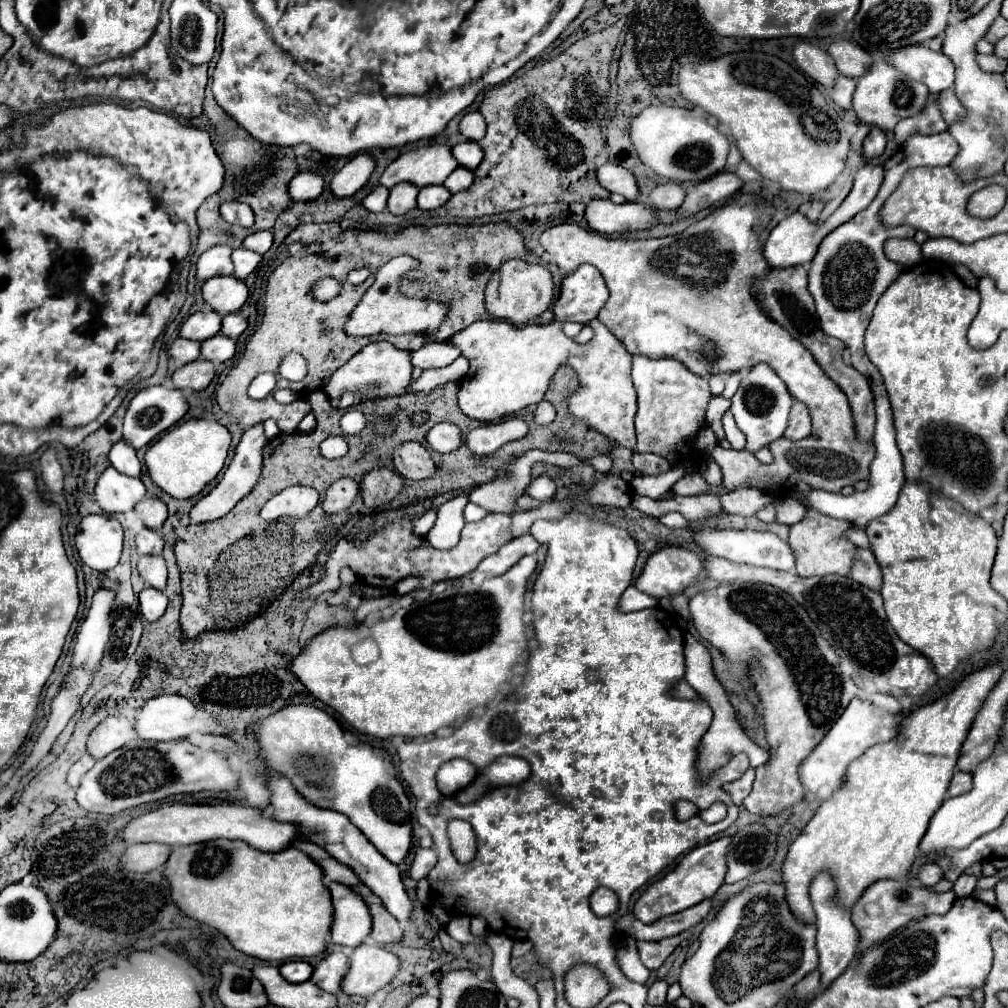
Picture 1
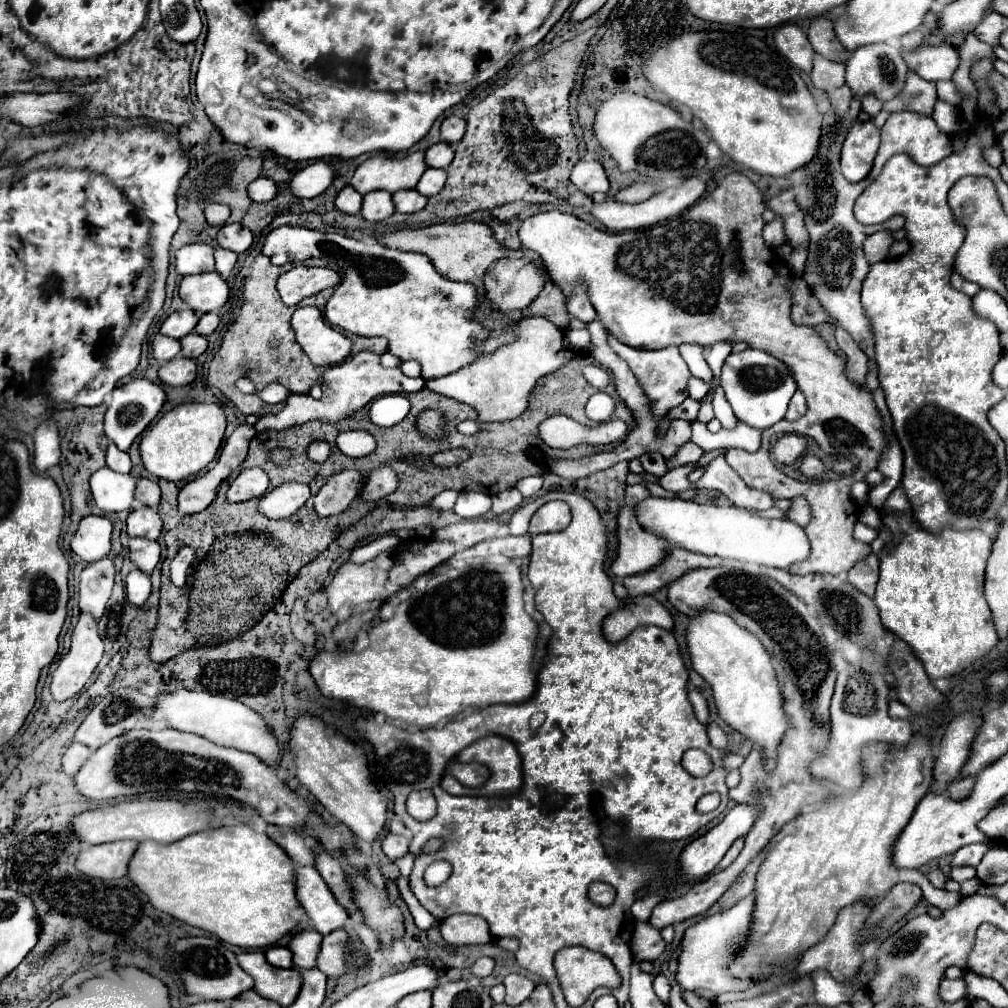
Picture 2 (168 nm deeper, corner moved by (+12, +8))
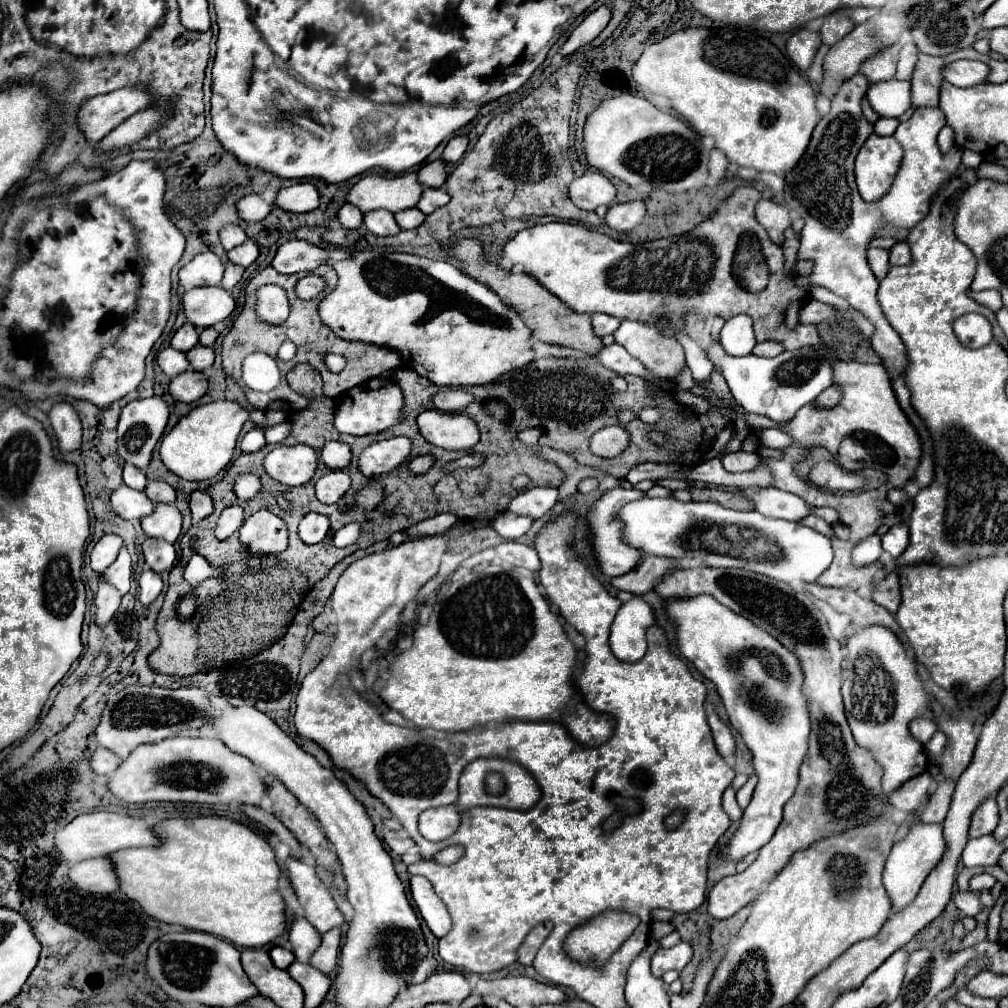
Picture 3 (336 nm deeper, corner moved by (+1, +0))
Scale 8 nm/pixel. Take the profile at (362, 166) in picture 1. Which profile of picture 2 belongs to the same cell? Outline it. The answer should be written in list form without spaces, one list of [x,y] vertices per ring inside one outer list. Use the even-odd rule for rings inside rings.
[[[317,160],[291,178],[291,192],[297,198],[317,198],[323,190],[331,186],[333,174],[337,172],[333,170],[331,162]]]

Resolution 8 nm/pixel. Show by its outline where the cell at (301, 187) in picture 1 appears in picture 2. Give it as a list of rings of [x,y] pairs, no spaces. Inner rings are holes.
[[[261,176],[261,178],[257,178],[255,182],[249,184],[249,196],[251,196],[253,202],[273,200],[277,196],[277,190],[279,190],[277,182],[271,180],[271,178],[265,178],[265,176]]]

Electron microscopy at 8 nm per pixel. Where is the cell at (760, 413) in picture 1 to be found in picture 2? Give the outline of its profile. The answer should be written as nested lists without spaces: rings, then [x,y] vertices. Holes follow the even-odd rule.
[[[747,348],[743,352],[727,356],[721,372],[721,386],[737,420],[757,430],[767,430],[769,426],[783,420],[787,404],[797,390],[797,384],[791,378],[787,366],[755,348]]]

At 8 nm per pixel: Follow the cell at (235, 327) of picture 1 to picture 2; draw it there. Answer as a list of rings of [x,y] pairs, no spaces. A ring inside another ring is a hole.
[[[209,312],[209,314],[203,314],[201,316],[195,332],[197,334],[203,334],[203,336],[209,336],[217,326],[219,326],[219,316],[215,312]]]

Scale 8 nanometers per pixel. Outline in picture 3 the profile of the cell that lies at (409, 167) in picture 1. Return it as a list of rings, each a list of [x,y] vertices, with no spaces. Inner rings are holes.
[[[416,172],[400,176],[370,174],[352,186],[346,202],[354,204],[362,214],[372,210],[388,210],[392,214],[414,208],[422,196],[424,186],[420,186]]]

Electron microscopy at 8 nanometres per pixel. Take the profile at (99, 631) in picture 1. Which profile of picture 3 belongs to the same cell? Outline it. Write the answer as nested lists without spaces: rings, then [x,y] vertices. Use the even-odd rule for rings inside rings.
[[[126,546],[120,548],[118,558],[114,560],[114,564],[104,572],[108,576],[108,580],[122,592],[126,594],[130,590],[130,582],[132,582],[132,562],[130,562],[130,554],[126,550]]]

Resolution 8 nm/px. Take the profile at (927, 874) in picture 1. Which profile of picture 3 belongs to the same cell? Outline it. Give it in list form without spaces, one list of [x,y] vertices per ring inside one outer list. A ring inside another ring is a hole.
[[[958,892],[958,894],[954,894],[954,904],[964,912],[964,916],[970,916],[970,918],[978,916],[984,910],[978,894],[974,894],[974,892],[968,892],[968,894]]]

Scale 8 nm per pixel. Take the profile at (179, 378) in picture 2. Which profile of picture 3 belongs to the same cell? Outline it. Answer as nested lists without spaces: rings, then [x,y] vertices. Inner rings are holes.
[[[186,370],[170,382],[170,394],[174,400],[192,404],[208,392],[208,378],[204,372]]]

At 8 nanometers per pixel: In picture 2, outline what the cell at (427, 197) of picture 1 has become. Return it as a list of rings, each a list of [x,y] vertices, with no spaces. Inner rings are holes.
[[[401,190],[397,194],[393,194],[393,202],[395,202],[395,210],[403,212],[403,214],[411,214],[411,212],[419,212],[421,208],[425,208],[427,204],[427,196],[423,196],[417,190]]]

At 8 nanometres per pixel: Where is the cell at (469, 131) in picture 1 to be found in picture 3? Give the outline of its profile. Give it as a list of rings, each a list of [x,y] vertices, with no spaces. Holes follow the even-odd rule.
[[[456,136],[456,138],[452,138],[452,140],[448,142],[448,146],[444,148],[442,160],[444,160],[446,164],[456,164],[456,162],[464,156],[466,148],[468,148],[468,138],[466,138],[466,136]]]

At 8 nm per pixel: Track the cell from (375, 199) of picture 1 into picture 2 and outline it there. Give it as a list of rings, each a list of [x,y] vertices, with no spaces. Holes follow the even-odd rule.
[[[345,186],[335,198],[335,206],[345,214],[359,214],[361,194],[357,194],[357,190],[353,190],[353,186]]]

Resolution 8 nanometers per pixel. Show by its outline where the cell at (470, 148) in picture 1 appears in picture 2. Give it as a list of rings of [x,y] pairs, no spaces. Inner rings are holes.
[[[439,142],[425,152],[425,162],[431,168],[447,168],[449,162],[453,162],[453,154],[455,154],[455,150],[451,144]]]

